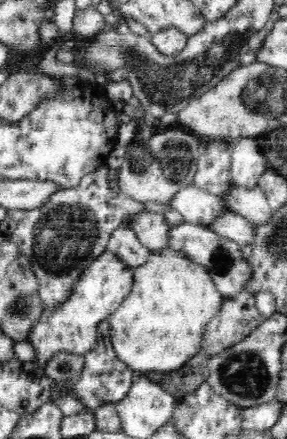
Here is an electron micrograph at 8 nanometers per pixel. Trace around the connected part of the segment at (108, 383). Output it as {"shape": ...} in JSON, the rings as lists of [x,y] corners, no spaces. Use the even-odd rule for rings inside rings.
{"shape":[[[104,322],[100,326],[99,350],[82,355],[56,354],[52,362],[48,362],[43,370],[53,384],[51,385],[50,400],[58,400],[61,394],[72,394],[81,402],[82,406],[90,409],[103,404],[116,404],[130,391],[136,375],[129,366],[122,362],[113,351],[109,324]],[[68,365],[68,369],[62,366]]]}

